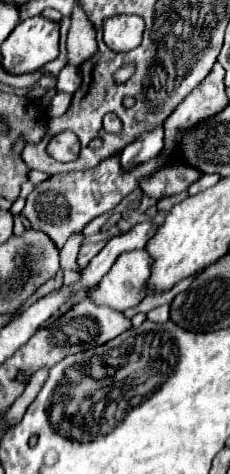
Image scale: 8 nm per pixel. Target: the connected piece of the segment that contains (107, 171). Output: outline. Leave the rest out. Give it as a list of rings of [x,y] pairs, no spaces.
[[[113,155],[101,161],[95,169],[57,173],[35,185],[33,193],[27,197],[23,215],[29,219],[31,227],[43,231],[57,245],[57,249],[61,249],[71,235],[79,233],[97,215],[109,213],[123,197],[127,197],[137,187],[139,179],[145,173],[153,173],[153,169],[157,169],[159,165],[161,157],[155,157],[153,161],[149,161],[149,165],[141,165],[141,169],[125,173],[121,171],[117,155]]]

